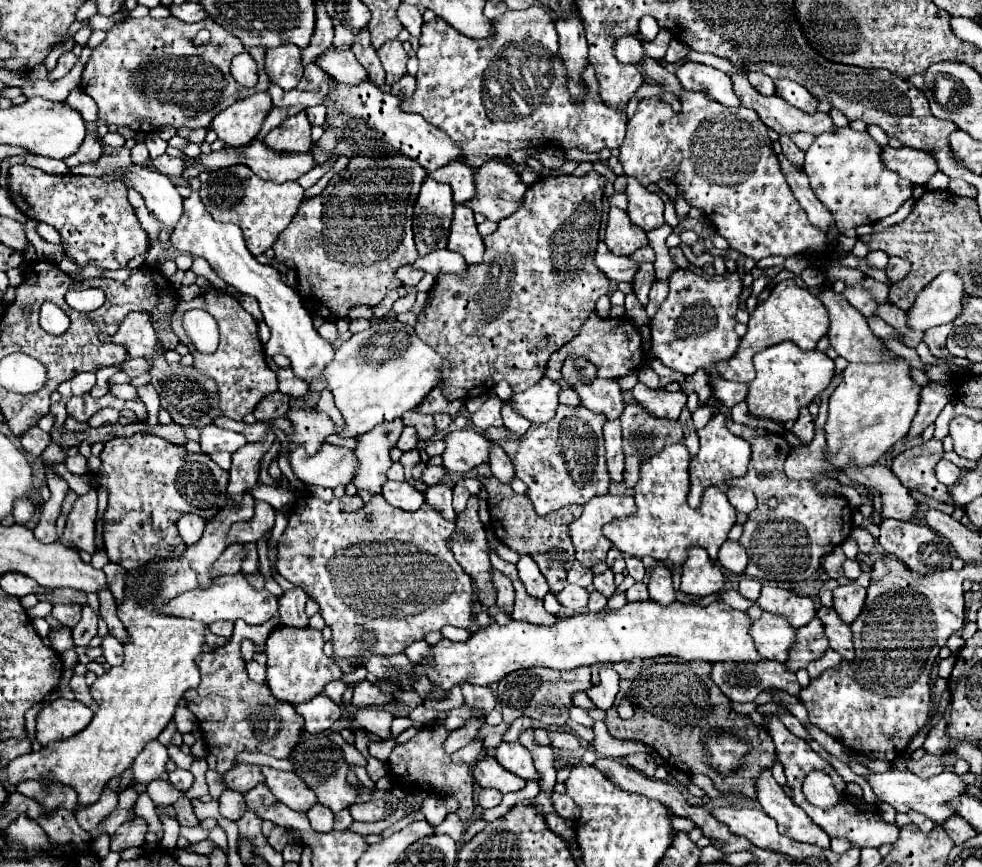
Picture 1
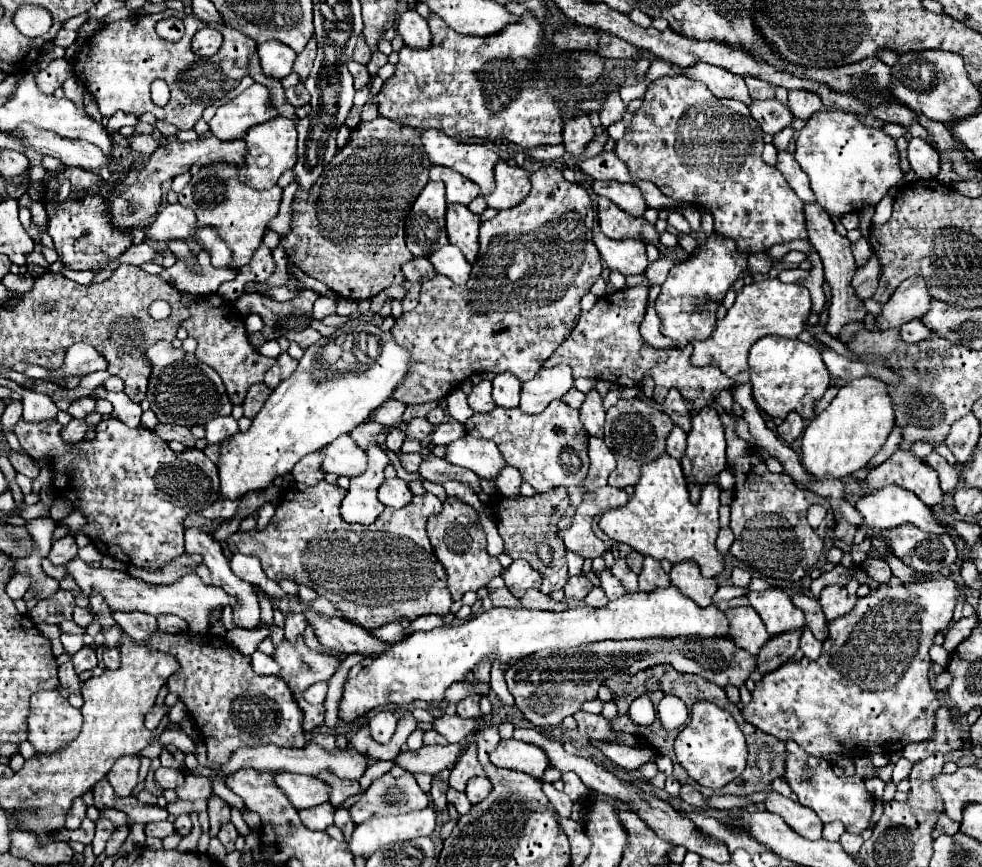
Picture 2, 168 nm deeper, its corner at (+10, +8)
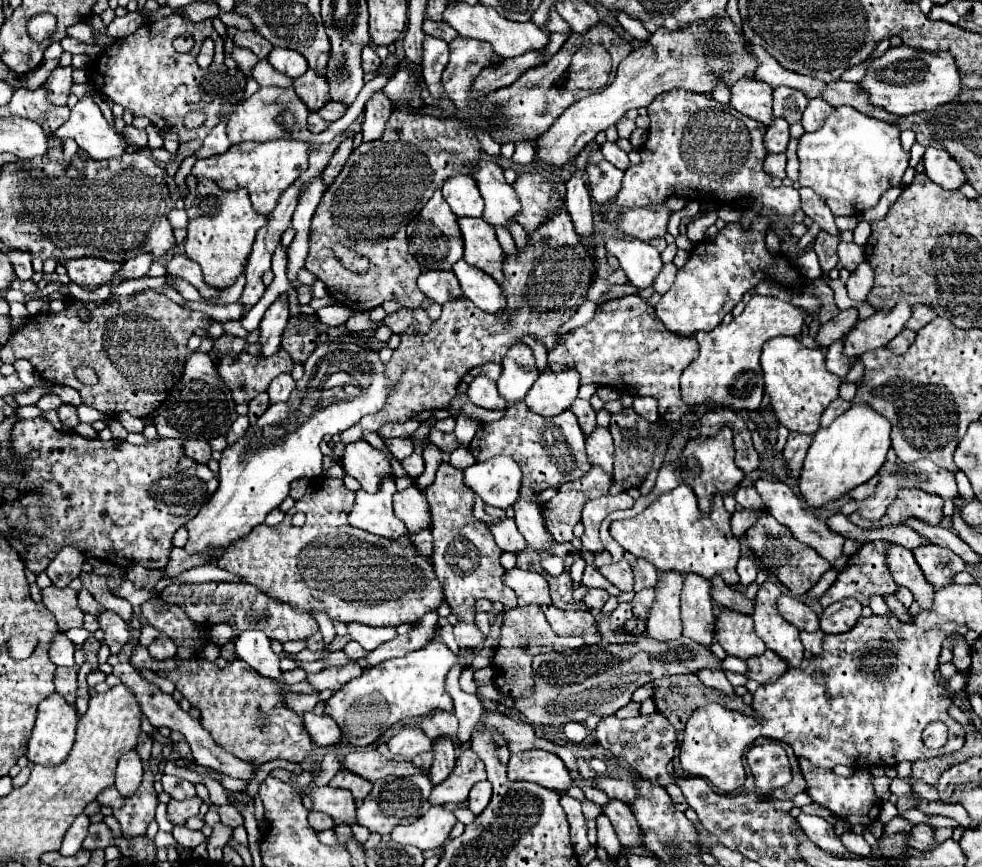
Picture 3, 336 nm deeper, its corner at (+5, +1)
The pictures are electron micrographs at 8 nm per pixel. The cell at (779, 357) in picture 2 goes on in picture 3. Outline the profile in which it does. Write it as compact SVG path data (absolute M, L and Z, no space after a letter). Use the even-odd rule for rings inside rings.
M777 336L763 346L761 368L765 380L765 394L771 400L777 422L789 430L815 434L819 430L823 410L829 406L831 400L839 396L841 386L841 378L825 368L825 352L809 350L797 338Z

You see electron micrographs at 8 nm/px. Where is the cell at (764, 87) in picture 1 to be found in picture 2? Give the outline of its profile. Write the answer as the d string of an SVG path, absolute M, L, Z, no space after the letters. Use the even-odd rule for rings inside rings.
M746 79L746 85L750 89L752 99L774 99L776 89L770 83L764 83L762 79Z

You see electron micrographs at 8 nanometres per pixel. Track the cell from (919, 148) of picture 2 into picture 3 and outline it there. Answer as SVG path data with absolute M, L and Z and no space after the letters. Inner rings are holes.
M933 146L927 148L923 156L923 166L929 180L943 186L945 190L957 190L965 182L963 170L945 150L937 150Z

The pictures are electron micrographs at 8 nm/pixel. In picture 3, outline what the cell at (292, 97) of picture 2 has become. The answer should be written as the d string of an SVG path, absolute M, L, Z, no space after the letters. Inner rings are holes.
M327 102L325 106L321 106L319 110L313 110L313 112L317 112L327 122L335 122L335 120L339 120L343 116L345 108L341 104L337 104L337 102Z

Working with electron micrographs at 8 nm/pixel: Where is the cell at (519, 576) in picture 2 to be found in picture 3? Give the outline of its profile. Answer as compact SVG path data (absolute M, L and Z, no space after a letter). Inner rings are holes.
M521 568L507 570L503 574L503 582L515 590L519 606L529 606L529 604L549 604L549 586L547 580L537 574L537 572L527 572Z

